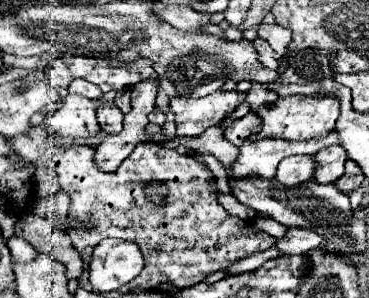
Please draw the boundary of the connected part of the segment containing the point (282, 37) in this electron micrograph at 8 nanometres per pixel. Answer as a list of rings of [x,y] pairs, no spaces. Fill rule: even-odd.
[[[261,24],[257,34],[271,44],[271,48],[273,48],[275,54],[277,54],[277,58],[283,58],[283,56],[285,56],[285,48],[287,48],[287,44],[291,42],[291,32],[289,32],[287,28],[275,26],[275,24],[273,24],[273,26]]]

